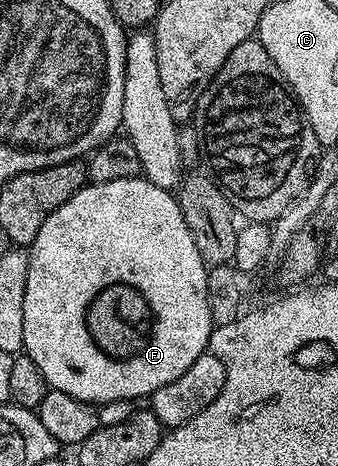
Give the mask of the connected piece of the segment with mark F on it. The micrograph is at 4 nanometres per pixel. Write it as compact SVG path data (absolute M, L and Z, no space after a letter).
M144 176L86 184L71 196L71 200L67 200L67 204L55 208L55 212L43 220L43 228L39 228L39 236L35 236L28 252L27 292L23 292L23 353L35 360L50 390L67 392L67 396L75 396L75 400L94 404L111 400L145 400L163 388L163 384L179 380L179 376L183 376L183 372L187 372L187 368L191 368L191 364L210 349L215 325L208 307L207 264L199 256L199 248L195 248L187 220L183 220L180 201L170 191L151 184Z

